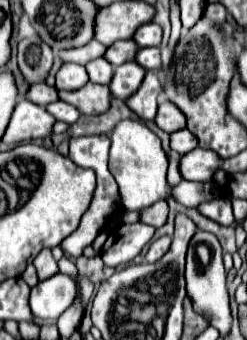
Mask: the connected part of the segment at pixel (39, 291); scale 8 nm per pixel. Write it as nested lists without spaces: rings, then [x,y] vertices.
[[[56,273],[54,277],[40,281],[32,287],[30,293],[30,309],[32,315],[44,321],[58,319],[76,299],[80,289],[80,277],[70,277],[64,273]]]

